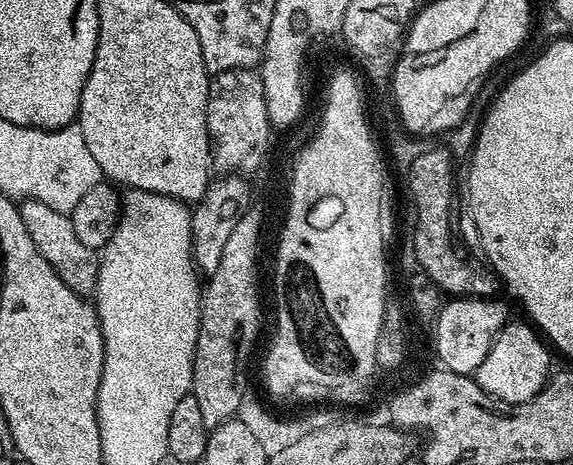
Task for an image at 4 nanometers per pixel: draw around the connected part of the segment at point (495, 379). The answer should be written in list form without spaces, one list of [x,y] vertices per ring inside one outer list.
[[[506,321],[505,327],[497,333],[497,338],[491,344],[491,352],[487,352],[483,364],[479,364],[475,371],[479,388],[483,388],[485,395],[490,399],[498,398],[493,400],[507,406],[531,400],[544,388],[551,373],[550,347],[543,341],[542,335],[528,321],[513,321]]]

